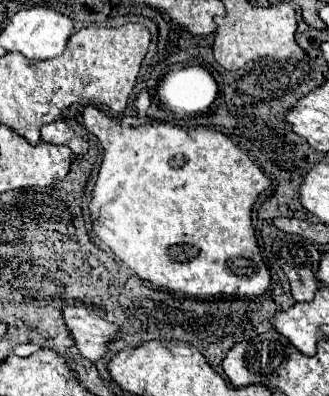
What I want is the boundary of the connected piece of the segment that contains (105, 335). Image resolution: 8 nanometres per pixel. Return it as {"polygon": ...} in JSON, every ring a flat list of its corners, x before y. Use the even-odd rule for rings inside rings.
{"polygon":[[64,307,60,311,78,351,86,359,98,361,106,353,106,343,118,333,118,329,86,307]]}

